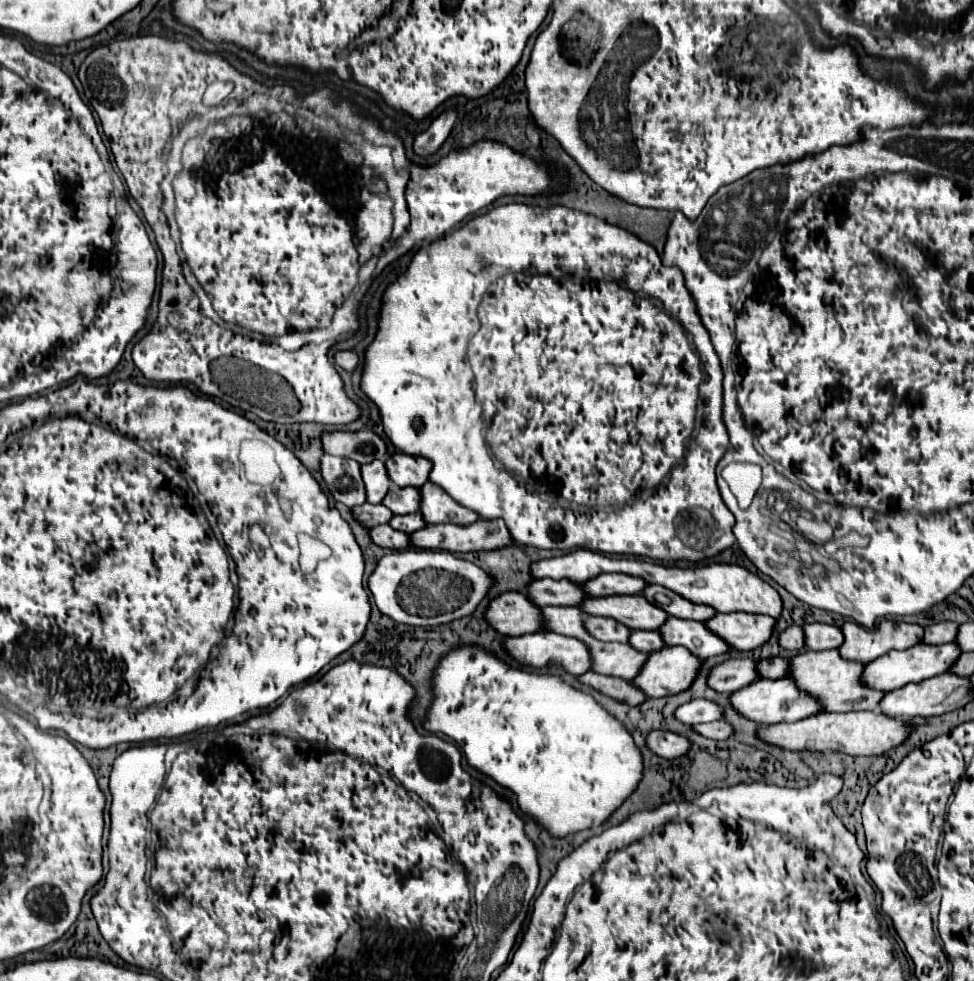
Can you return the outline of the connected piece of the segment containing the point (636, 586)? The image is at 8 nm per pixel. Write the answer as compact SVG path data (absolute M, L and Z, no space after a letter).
M600 574L584 582L588 596L612 596L612 594L642 594L648 582L642 578L632 578L628 574Z

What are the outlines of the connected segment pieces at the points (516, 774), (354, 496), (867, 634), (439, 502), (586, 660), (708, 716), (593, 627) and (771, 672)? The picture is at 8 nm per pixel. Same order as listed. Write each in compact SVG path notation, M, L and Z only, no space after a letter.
M462 644L456 646L454 650L450 650L444 658L440 658L442 662L436 662L434 670L432 670L432 704L426 712L426 718L422 720L422 728L430 734L444 734L448 736L466 756L468 766L476 768L478 772L490 776L496 784L500 784L502 788L510 790L512 794L516 794L516 802L522 814L526 814L528 818L532 818L538 826L542 826L552 838L566 838L568 834L576 834L588 828L596 828L602 826L628 798L628 794L632 794L632 790L636 790L636 786L640 784L642 772L644 772L644 760L642 760L642 752L640 748L634 744L634 738L630 734L630 730L616 720L616 716L608 714L608 710L604 706L600 706L588 692L576 690L574 686L566 684L560 676L550 674L550 672L526 672L520 668L514 668L506 662L502 662L494 652L478 646L478 644Z
M326 454L322 458L322 478L328 484L336 502L346 504L348 508L356 508L366 502L366 490L364 480L360 478L358 462Z
M882 620L874 628L858 626L856 622L844 622L844 644L840 654L848 660L868 664L890 650L906 650L922 642L924 630L918 624Z
M426 482L422 488L422 504L420 504L420 512L424 514L424 520L428 524L472 524L478 520L478 514L460 506L458 502L454 502L454 498L450 498L448 494L444 494L444 490L440 490L440 486Z
M538 632L518 638L504 638L504 648L522 664L542 668L548 662L564 666L574 676L582 676L592 670L592 656L578 638L564 638L564 634Z
M698 698L688 704L682 704L676 710L676 718L684 724L702 724L702 722L714 722L714 720L724 720L724 708L712 700Z
M588 616L586 628L594 638L602 642L628 642L628 632L632 632L624 624L612 622L612 618L598 618L598 616Z
M768 658L758 662L758 672L762 678L788 678L790 676L790 660L788 658Z

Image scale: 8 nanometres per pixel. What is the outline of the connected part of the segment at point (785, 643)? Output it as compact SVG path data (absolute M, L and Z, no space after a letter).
M790 626L780 634L780 646L786 650L802 650L804 648L804 632L800 626Z

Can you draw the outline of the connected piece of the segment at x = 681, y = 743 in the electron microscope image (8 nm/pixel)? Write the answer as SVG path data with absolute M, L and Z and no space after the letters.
M654 730L648 734L648 746L654 754L672 760L672 758L680 758L680 756L688 754L688 750L692 748L692 742L676 732Z

